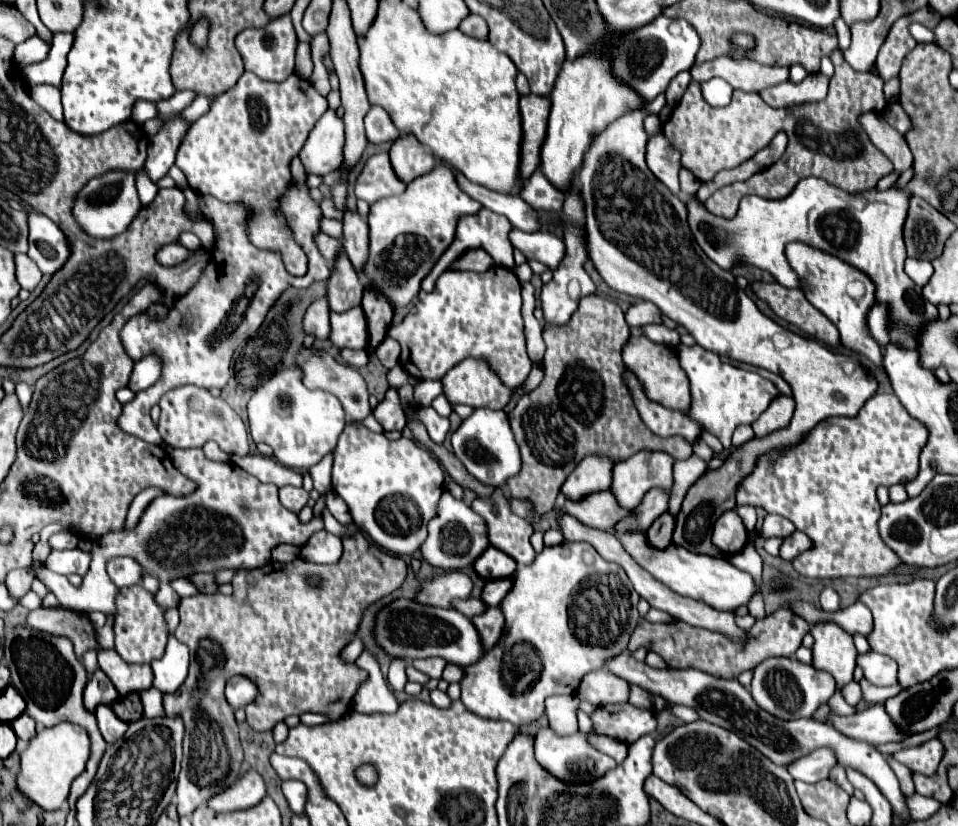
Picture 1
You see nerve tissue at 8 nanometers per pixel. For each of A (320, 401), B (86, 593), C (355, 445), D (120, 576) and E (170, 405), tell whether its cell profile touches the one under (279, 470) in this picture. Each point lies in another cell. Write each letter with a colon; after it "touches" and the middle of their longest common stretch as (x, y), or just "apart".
A: touches (286, 465)
B: touches (252, 475)
C: apart
D: apart
E: touches (240, 456)

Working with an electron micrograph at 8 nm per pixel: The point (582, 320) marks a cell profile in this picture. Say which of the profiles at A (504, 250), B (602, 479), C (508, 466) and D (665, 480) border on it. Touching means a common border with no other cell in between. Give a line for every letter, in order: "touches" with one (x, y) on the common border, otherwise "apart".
A: apart
B: touches (578, 464)
C: touches (518, 448)
D: touches (647, 450)

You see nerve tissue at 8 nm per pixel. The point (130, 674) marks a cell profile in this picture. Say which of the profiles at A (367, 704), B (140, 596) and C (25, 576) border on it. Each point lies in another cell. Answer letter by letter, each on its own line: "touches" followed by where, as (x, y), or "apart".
A: apart
B: touches (127, 662)
C: apart

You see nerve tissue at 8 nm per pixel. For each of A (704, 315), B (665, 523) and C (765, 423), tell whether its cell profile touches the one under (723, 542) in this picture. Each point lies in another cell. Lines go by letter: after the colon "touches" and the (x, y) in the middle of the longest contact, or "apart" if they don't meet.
A: touches (713, 528)
B: apart
C: apart

